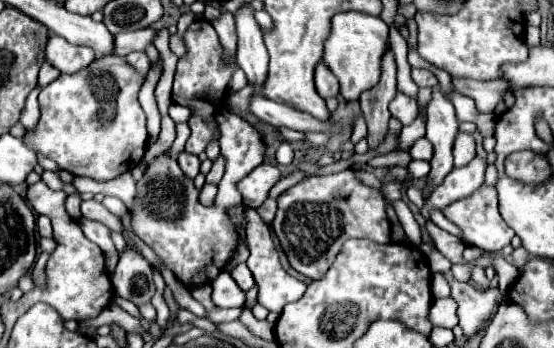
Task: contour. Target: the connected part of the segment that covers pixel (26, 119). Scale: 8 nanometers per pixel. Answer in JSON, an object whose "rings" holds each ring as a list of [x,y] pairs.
{"rings":[[[35,88],[29,96],[27,96],[27,102],[25,102],[25,108],[21,112],[21,118],[19,122],[27,128],[27,130],[33,130],[37,120],[39,120],[39,106],[37,106],[37,94],[39,94],[39,88]]]}

